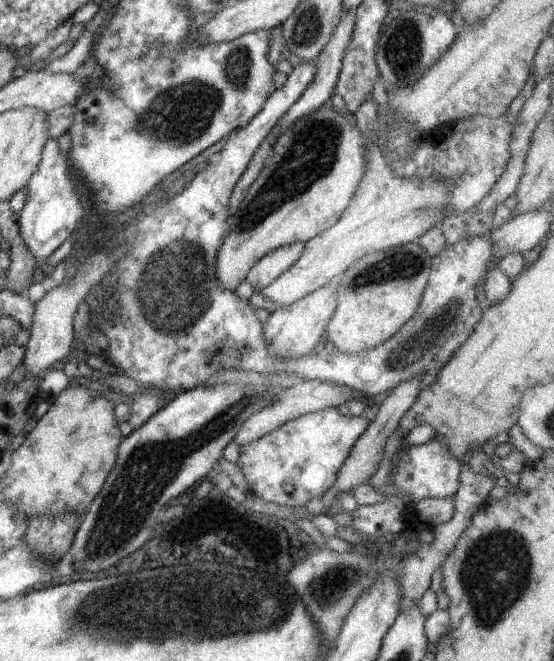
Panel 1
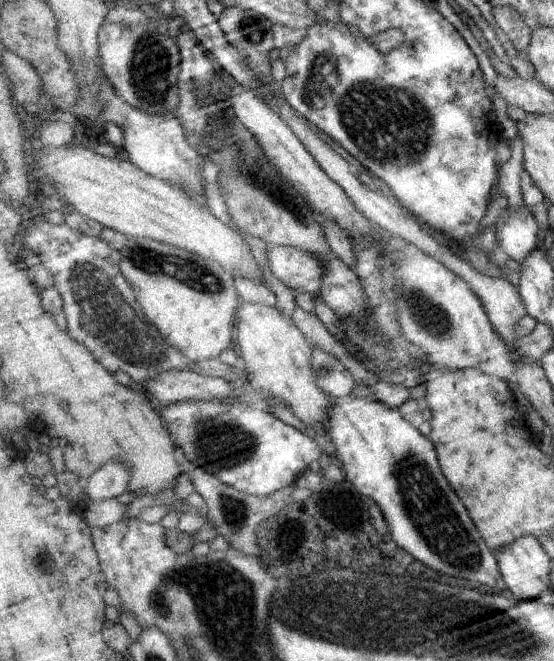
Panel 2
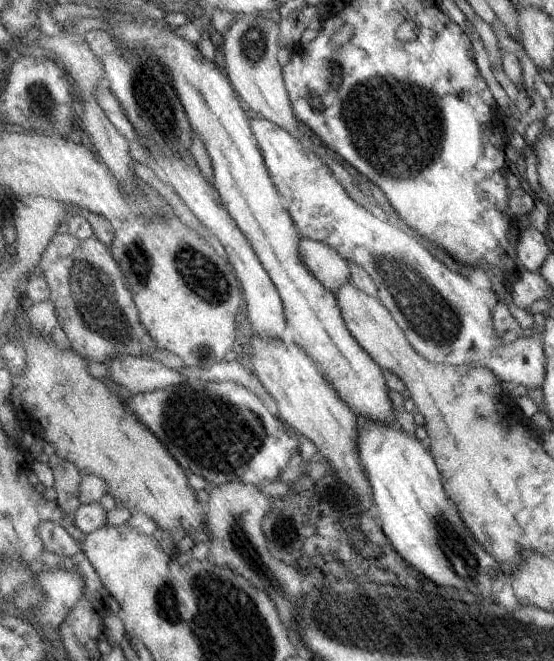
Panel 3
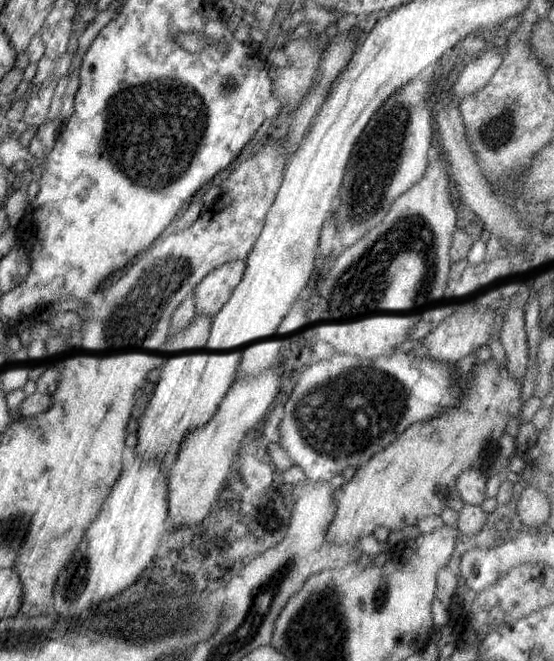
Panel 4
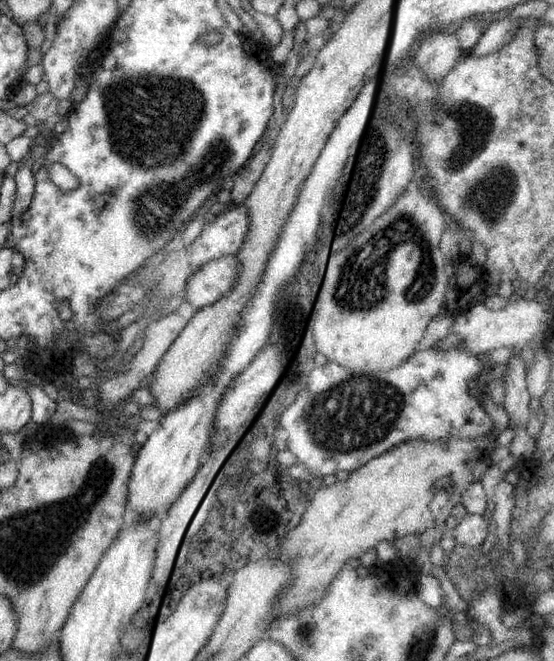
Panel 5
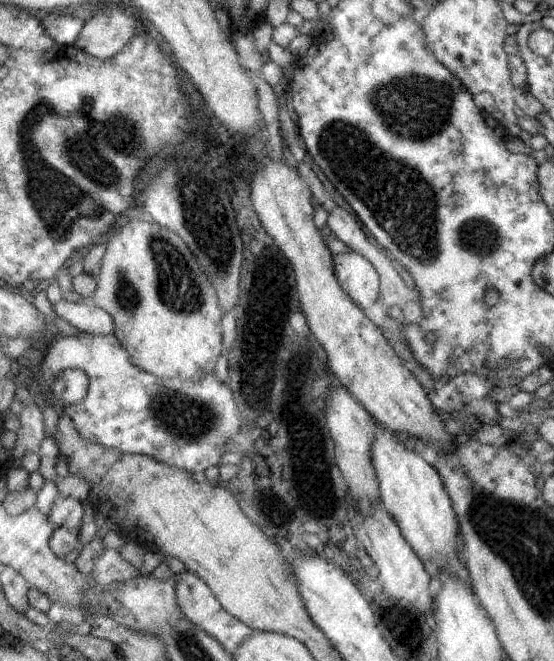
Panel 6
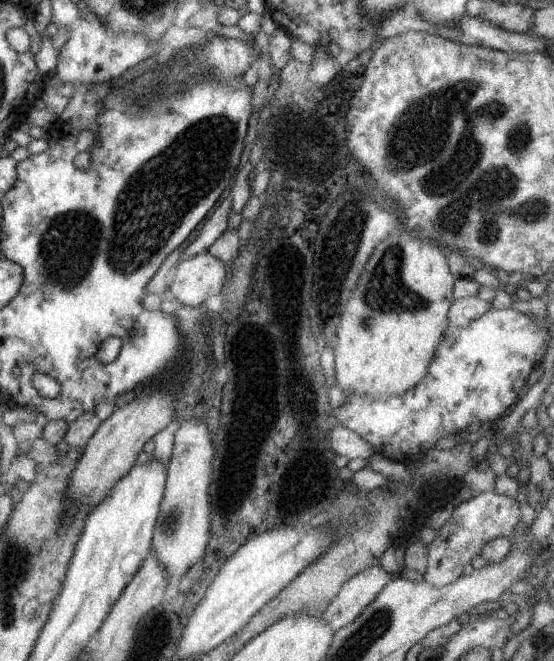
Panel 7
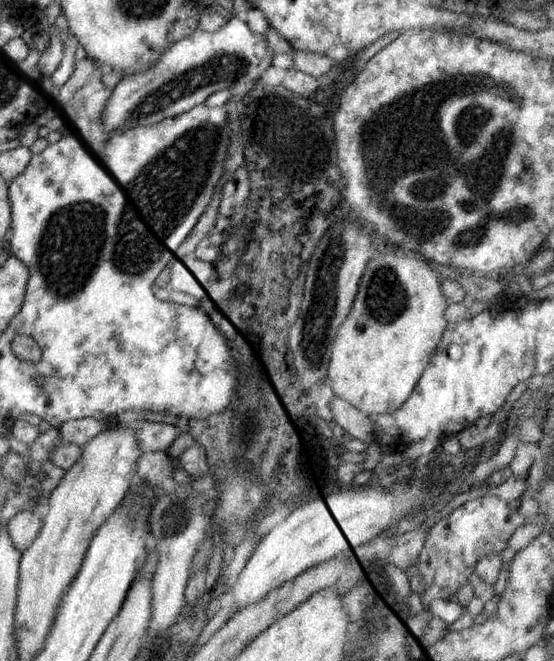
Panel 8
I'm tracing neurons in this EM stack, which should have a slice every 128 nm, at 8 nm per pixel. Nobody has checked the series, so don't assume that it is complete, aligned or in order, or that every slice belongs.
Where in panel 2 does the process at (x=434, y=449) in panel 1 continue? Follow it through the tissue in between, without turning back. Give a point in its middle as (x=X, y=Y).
(x=110, y=480)

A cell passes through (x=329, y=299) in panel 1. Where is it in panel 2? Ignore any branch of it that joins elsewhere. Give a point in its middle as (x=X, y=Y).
(x=279, y=356)

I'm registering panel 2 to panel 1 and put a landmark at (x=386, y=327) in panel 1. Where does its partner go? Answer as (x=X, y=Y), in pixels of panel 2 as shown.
(x=167, y=327)

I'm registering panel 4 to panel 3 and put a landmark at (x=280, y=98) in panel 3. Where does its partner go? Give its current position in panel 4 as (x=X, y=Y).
(x=274, y=103)

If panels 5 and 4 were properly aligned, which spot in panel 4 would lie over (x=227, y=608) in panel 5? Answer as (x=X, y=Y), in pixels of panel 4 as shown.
(x=231, y=604)

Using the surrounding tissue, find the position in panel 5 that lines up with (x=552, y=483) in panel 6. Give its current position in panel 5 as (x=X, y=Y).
(x=8, y=486)

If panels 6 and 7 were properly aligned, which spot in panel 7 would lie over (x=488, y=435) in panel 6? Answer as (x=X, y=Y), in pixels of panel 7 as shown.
(x=65, y=435)

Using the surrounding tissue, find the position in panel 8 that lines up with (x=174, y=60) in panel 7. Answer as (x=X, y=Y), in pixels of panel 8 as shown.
(x=168, y=64)

